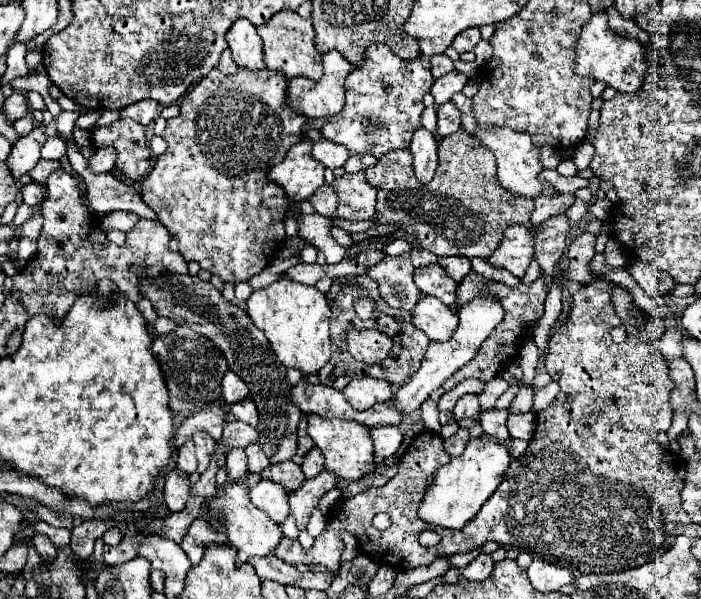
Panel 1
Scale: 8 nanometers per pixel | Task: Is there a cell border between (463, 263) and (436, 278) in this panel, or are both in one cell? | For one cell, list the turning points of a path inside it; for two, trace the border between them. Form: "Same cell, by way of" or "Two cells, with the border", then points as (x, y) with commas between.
Two cells, with the border (439, 263), (439, 266), (443, 267), (443, 270), (447, 272), (447, 274), (453, 280), (457, 280), (457, 282), (460, 283)

